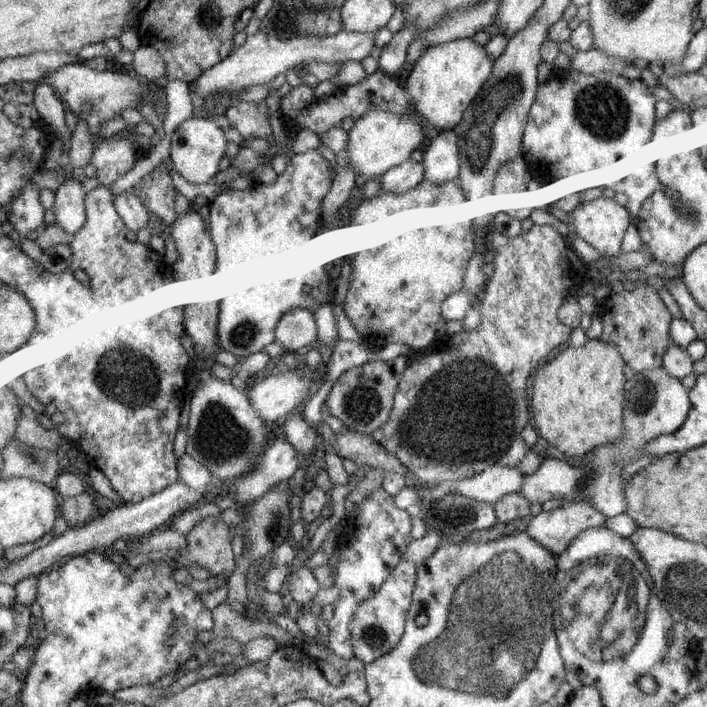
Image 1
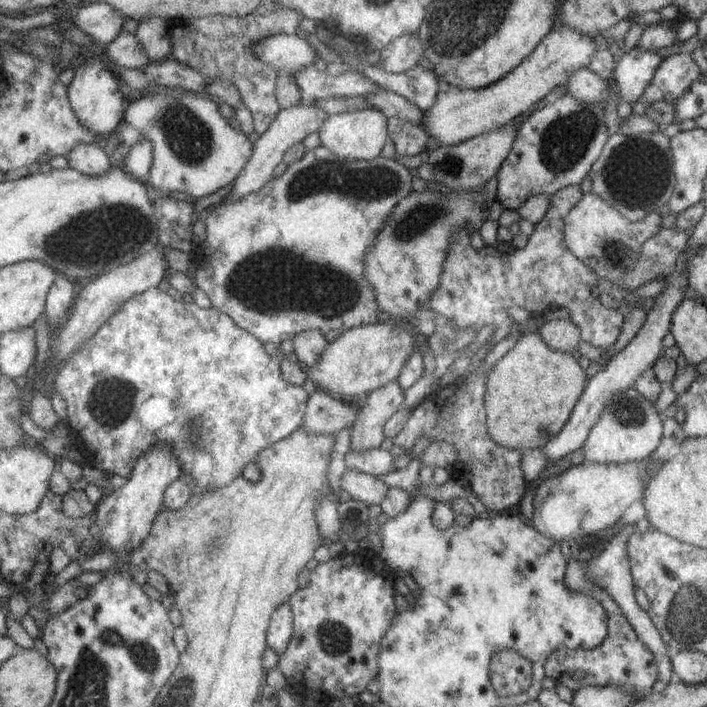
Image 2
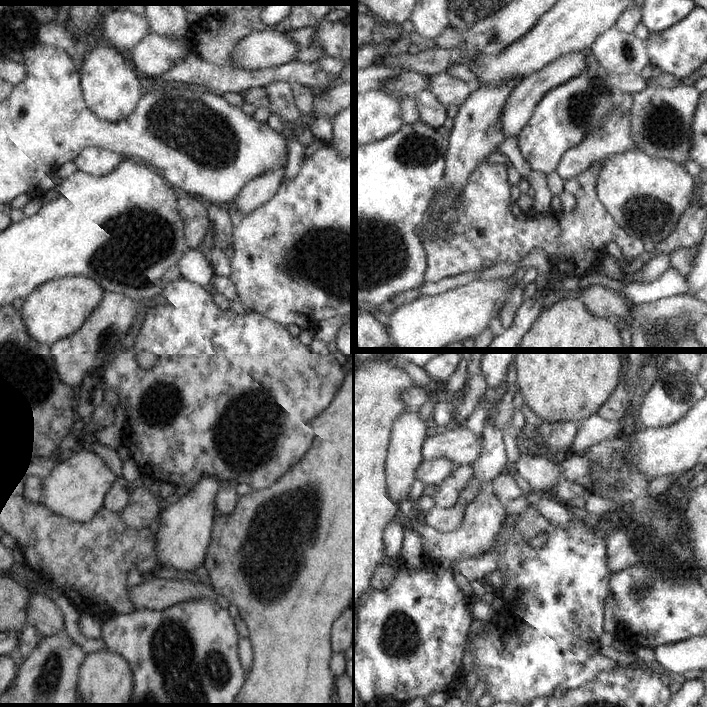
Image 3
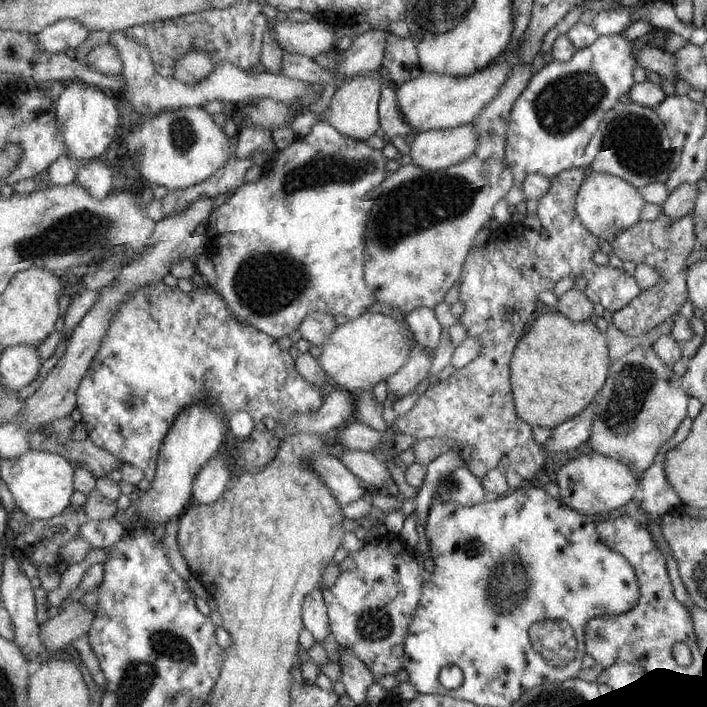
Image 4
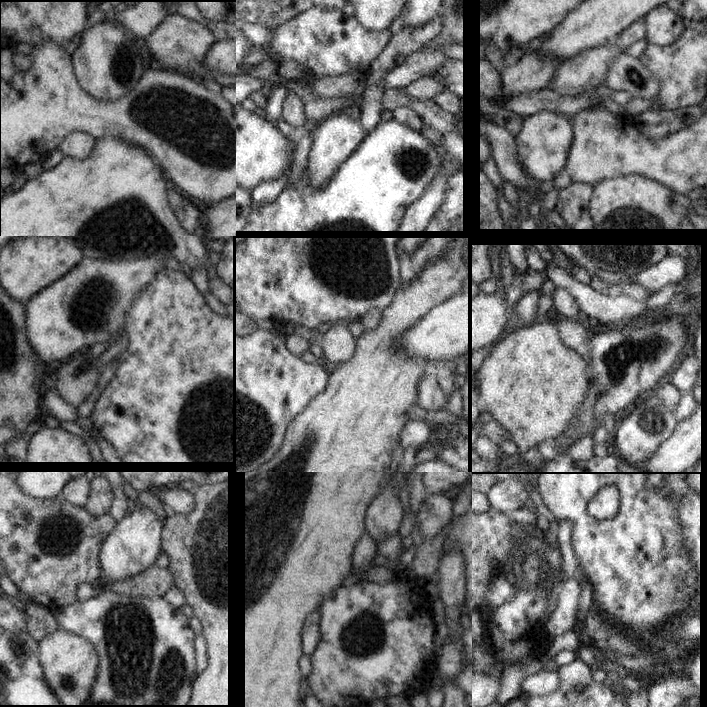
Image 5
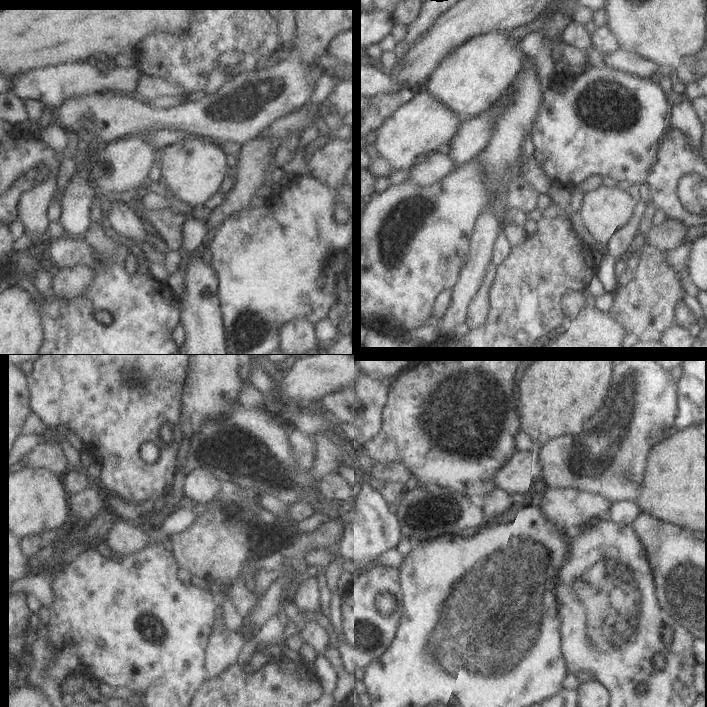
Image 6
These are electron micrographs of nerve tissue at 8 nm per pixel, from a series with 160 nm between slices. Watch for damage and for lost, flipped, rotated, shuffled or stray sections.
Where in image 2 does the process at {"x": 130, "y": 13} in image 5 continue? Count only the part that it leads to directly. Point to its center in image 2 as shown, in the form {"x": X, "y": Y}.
{"x": 100, "y": 22}

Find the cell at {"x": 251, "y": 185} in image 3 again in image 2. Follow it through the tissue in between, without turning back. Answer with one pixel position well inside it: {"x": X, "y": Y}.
{"x": 290, "y": 125}

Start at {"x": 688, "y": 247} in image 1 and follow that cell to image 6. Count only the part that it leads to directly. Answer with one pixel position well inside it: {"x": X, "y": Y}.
{"x": 675, "y": 157}

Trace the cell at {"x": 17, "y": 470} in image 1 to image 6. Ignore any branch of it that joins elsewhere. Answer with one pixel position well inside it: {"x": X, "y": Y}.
{"x": 49, "y": 455}

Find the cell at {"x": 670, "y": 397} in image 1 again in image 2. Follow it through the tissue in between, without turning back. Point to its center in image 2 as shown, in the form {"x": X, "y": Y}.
{"x": 628, "y": 430}

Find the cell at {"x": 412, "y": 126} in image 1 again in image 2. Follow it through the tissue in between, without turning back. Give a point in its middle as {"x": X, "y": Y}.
{"x": 458, "y": 114}

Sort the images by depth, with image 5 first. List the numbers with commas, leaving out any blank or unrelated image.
5, 3, 2, 4, 6, 1

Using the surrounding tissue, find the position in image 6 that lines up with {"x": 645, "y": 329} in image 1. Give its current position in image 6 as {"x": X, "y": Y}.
{"x": 650, "y": 304}

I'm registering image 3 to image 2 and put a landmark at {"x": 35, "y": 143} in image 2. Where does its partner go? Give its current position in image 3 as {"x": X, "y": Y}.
{"x": 53, "y": 154}

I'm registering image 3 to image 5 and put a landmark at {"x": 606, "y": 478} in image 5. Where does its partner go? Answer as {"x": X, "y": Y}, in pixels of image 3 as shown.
{"x": 638, "y": 459}

